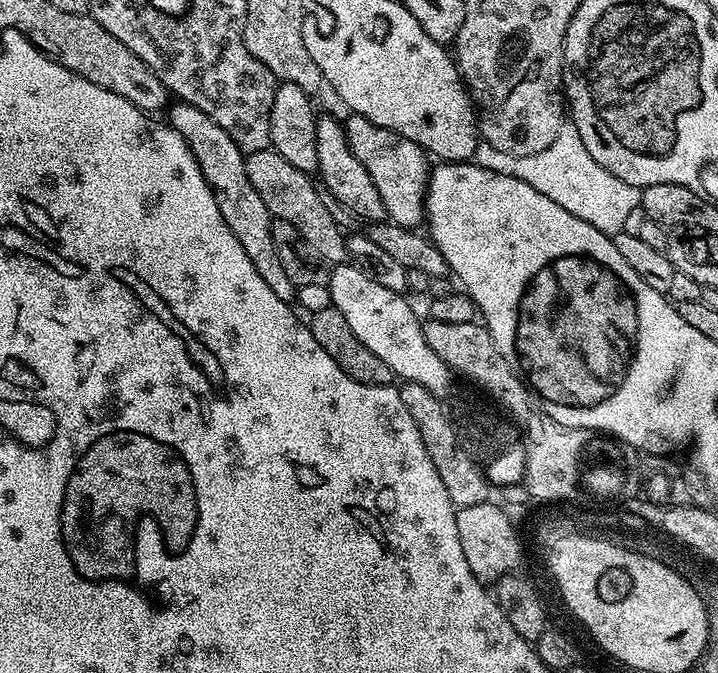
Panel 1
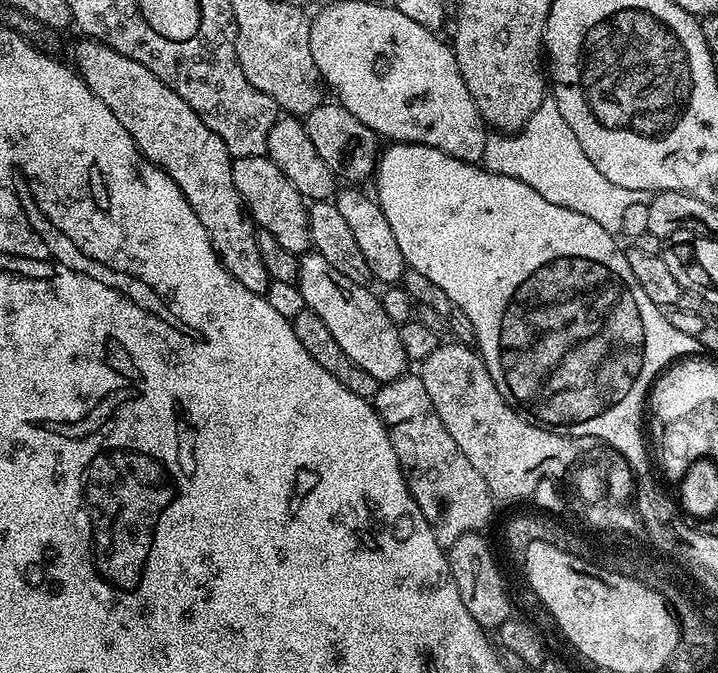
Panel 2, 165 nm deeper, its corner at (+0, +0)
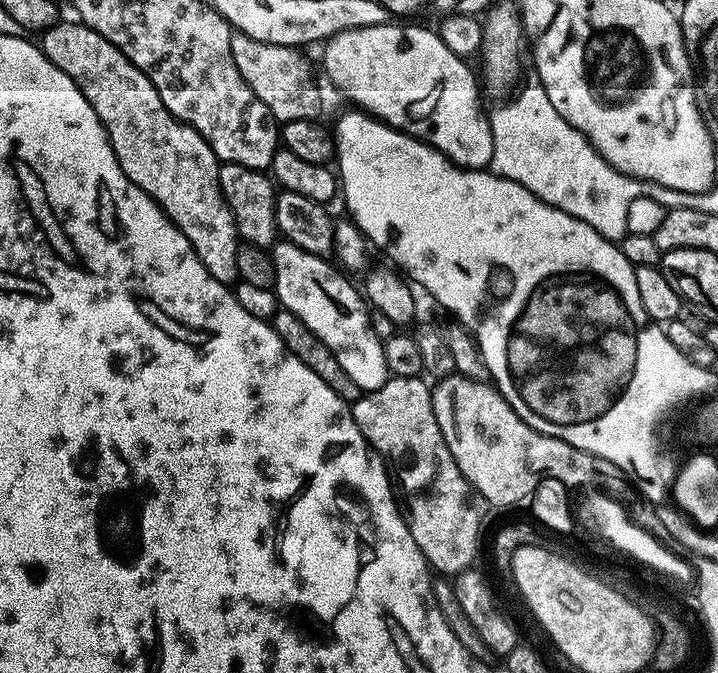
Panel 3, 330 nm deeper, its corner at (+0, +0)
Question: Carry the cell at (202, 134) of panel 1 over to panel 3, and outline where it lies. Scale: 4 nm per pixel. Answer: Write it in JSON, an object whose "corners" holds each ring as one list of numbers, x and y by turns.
{"corners":[[57,22,50,28,44,29,42,33,42,47,46,58,58,66,58,70,65,72,70,79,82,90,86,102,94,106,98,118,108,135,110,146,118,158,118,166,134,182,134,186,141,188,144,193,160,205,160,209,166,213,186,234,190,246,198,254,202,266,218,282,229,286,235,285,238,280,238,246,242,243,236,235,236,223,234,214,230,214,230,206,220,189,220,165,221,160,216,157,214,150,189,124,170,114,158,94,158,90,146,78,146,74,138,66,134,66,126,58,122,50,118,50,102,34,98,34,94,29,88,28,83,22,76,24,63,24]]}

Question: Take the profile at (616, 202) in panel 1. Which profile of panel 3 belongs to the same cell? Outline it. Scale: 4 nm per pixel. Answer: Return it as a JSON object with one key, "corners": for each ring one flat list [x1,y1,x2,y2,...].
{"corners":[[528,74,513,100,491,109,490,119,494,138,491,171,510,182,527,184,530,194,594,226,598,234,616,242,628,235,626,214,630,202,640,196,641,180,606,163,596,147,554,110,535,74]]}

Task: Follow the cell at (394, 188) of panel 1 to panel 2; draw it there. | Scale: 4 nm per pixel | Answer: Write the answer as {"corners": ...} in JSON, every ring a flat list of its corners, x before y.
{"corners":[[321,102,317,108,310,110,310,114,303,117,306,126,306,134,310,134,310,142,314,142,314,150,326,166,344,182,360,182,356,180,373,179,378,167,380,153,382,151,381,137,376,135,370,126,358,122,350,110,346,110,338,102]]}

